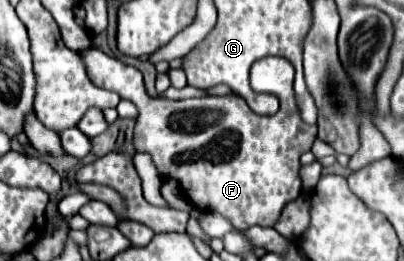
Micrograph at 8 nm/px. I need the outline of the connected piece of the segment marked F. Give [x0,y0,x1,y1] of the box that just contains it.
[81,49,317,231]

